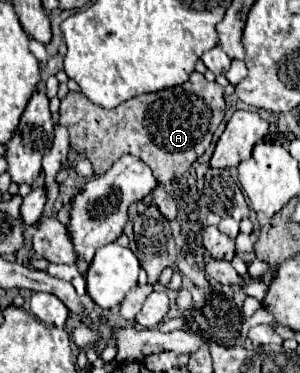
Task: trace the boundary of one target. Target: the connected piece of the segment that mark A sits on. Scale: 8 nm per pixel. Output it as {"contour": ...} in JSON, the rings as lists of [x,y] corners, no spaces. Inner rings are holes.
{"contour":[[[198,72],[186,84],[130,98],[112,110],[90,102],[84,94],[70,92],[60,104],[58,122],[68,128],[70,146],[92,162],[96,174],[106,172],[122,154],[132,154],[152,168],[160,184],[170,184],[188,172],[210,146],[218,124],[224,120],[222,92],[220,84],[208,82]]]}

